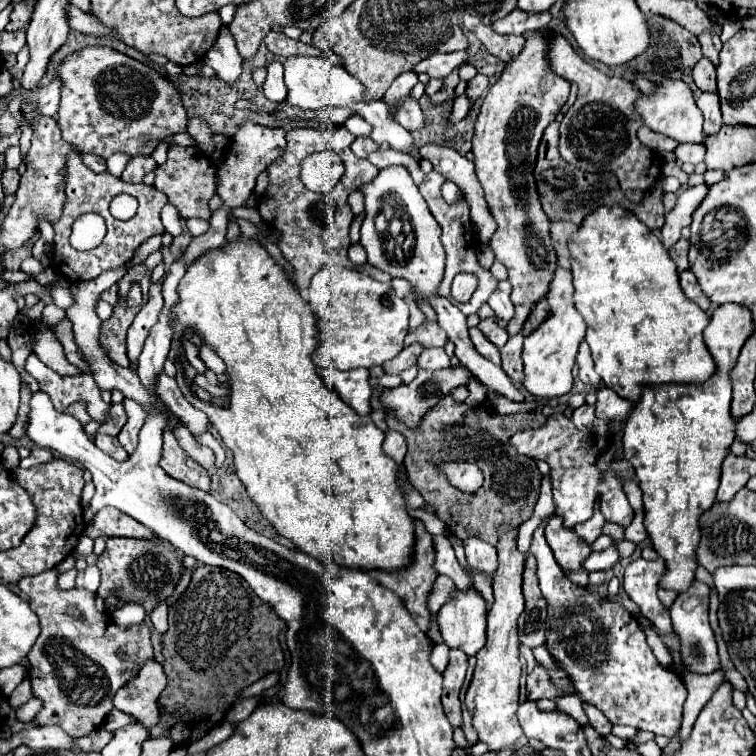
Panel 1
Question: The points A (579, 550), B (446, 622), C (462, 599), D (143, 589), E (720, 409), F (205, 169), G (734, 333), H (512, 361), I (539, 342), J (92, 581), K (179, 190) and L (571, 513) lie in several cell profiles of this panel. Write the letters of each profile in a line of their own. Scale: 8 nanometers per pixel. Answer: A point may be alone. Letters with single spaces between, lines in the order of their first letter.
A
B C
D
E G
F K
H
I
J
L

